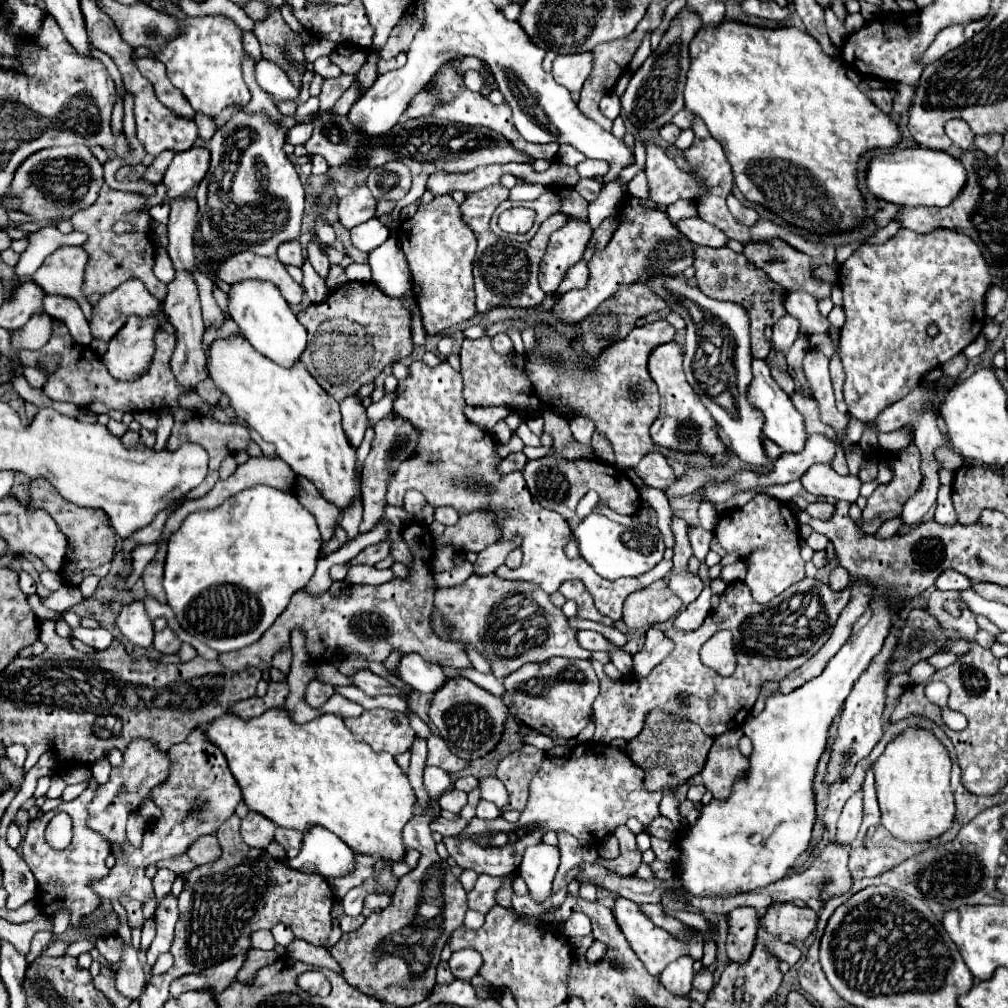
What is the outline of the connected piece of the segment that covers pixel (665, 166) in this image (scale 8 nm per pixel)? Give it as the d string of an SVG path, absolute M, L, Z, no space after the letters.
M645 140L647 150L647 180L649 180L649 200L653 200L659 208L667 208L675 200L689 198L697 200L705 188L699 184L689 172L683 172L675 166L667 154L653 144L651 140Z

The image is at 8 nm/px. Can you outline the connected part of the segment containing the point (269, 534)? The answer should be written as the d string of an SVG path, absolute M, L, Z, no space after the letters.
M267 486L249 488L249 490L239 492L237 496L229 498L219 508L199 510L199 512L189 514L183 520L181 528L169 538L169 548L167 548L167 558L165 558L165 592L167 592L167 602L173 608L181 628L185 632L189 632L191 636L195 636L197 640L205 642L209 648L215 648L217 652L233 652L233 650L245 648L247 644L253 644L255 640L259 640L259 636L263 636L263 632L267 632L267 628L271 628L271 624L277 620L277 616L287 608L291 596L297 590L307 586L307 582L311 580L311 576L315 572L315 564L317 564L321 542L323 540L321 540L321 534L319 534L319 528L317 528L317 522L315 522L313 514L307 512L293 494L281 492L277 488L267 488Z

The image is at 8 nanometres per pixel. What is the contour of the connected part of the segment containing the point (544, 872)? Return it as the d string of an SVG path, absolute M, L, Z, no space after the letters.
M549 844L529 846L519 866L519 876L529 886L529 896L535 902L545 902L553 892L553 880L559 868L559 848Z

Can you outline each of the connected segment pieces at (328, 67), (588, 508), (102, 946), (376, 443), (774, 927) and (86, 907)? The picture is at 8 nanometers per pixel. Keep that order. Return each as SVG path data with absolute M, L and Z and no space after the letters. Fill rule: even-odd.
M329 56L317 58L317 60L313 62L313 72L319 74L319 76L323 76L323 78L333 78L333 76L339 76L339 74L341 74L339 66L335 66L335 64L329 60Z
M591 490L589 491L580 501L577 505L576 509L576 522L582 521L586 516L593 513L594 506L597 506L597 503L599 501L598 494Z
M111 934L111 936L105 936L97 942L97 950L101 952L101 956L111 962L111 964L117 964L119 958L121 958L121 946L123 946L123 940L119 934Z
M395 412L387 414L383 420L379 420L375 426L375 438L371 444L371 452L367 456L367 460L363 462L363 522L359 526L359 532L371 532L375 528L375 524L379 524L385 516L385 494L387 494L387 480L391 480L391 476L395 476L395 468L399 468L399 464L403 460L407 460L407 456L411 456L411 452L415 452L415 444L419 444L419 432L415 432L413 424L407 424L407 420L403 420L401 416L395 416Z
M791 902L773 904L767 914L761 918L763 932L773 936L789 936L791 940L805 940L817 926L817 914L803 906L795 906Z
M87 788L73 802L63 802L59 808L43 814L41 818L31 820L27 836L23 840L23 860L31 868L31 872L35 874L35 880L37 880L37 886L39 886L37 902L39 902L39 906L49 906L49 908L39 908L39 912L43 916L55 916L55 912L59 908L67 908L69 914L71 914L71 926L73 928L81 928L83 918L91 916L93 910L101 904L101 898L99 898L99 894L93 892L91 882L101 880L103 876L109 874L109 868L105 866L105 858L109 856L111 848L101 834L97 834L97 832L93 832L85 826L87 806L93 800L93 796L95 796L95 790ZM57 812L67 812L73 820L73 840L65 850L55 850L45 842L45 826L49 824L49 820Z

